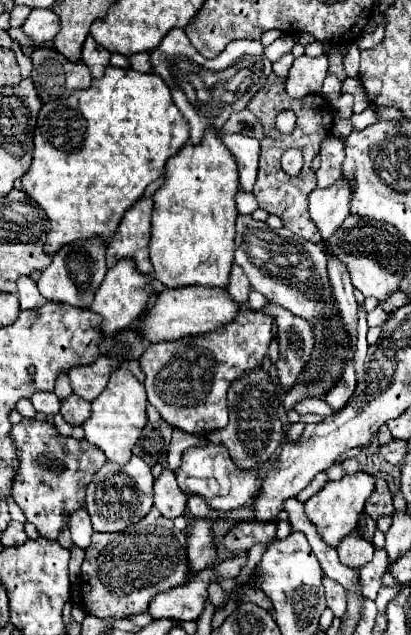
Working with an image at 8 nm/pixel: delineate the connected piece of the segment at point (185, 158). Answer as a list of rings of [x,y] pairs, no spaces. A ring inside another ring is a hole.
[[[214,128],[204,132],[200,144],[184,144],[180,152],[166,162],[164,182],[154,192],[150,236],[150,262],[158,282],[168,288],[194,284],[226,288],[228,272],[234,262],[236,192],[238,164]]]

